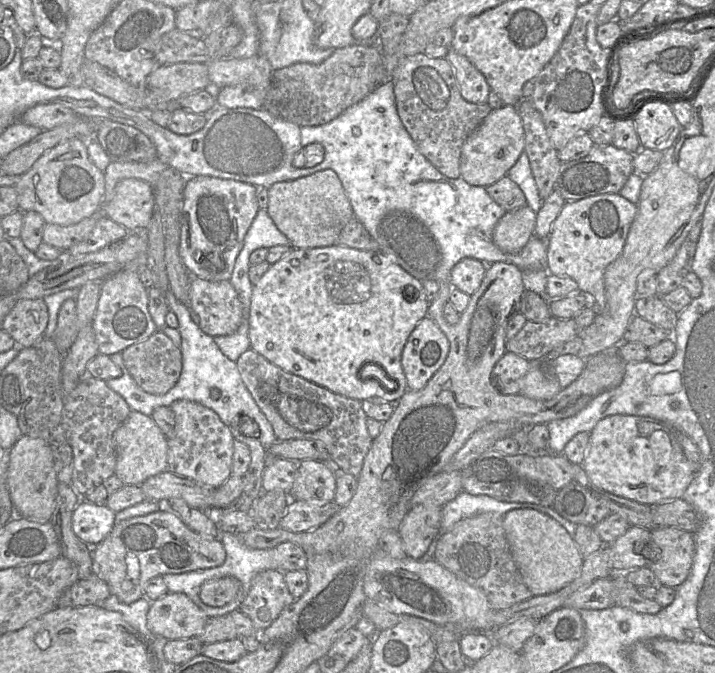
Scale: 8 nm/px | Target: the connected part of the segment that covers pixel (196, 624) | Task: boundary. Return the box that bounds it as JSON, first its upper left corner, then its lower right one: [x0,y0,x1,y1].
[147,592,208,640]

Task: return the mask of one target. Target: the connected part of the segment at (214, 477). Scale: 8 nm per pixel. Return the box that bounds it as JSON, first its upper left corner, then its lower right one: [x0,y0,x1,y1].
[167,400,234,488]

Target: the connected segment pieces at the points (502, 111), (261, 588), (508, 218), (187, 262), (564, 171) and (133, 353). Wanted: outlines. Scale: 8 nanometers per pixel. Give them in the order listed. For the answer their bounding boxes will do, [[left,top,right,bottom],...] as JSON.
[[460,105,524,186],[239,570,295,631],[493,205,536,253],[179,176,259,280],[554,144,634,201],[122,330,182,394]]

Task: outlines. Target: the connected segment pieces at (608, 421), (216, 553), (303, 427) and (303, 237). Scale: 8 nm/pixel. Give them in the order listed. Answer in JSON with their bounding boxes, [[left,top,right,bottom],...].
[[581,415,694,505],[91,510,226,603],[235,348,372,478],[266,169,354,248]]

